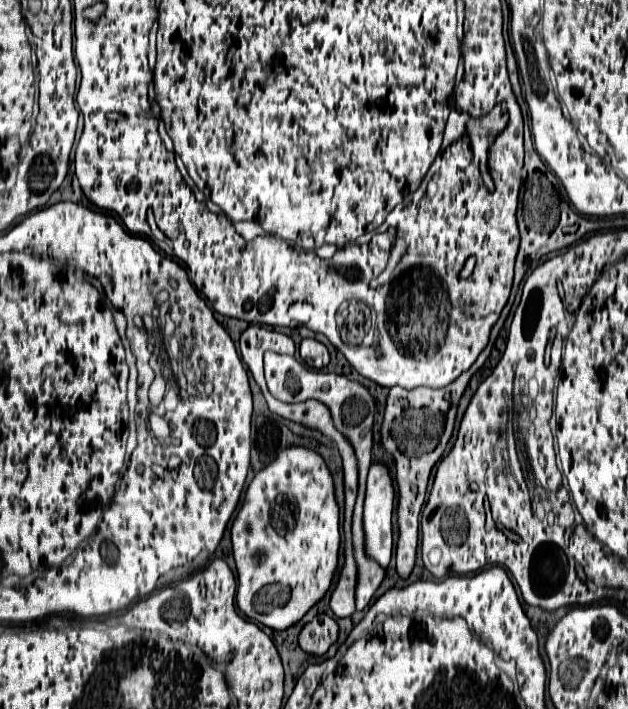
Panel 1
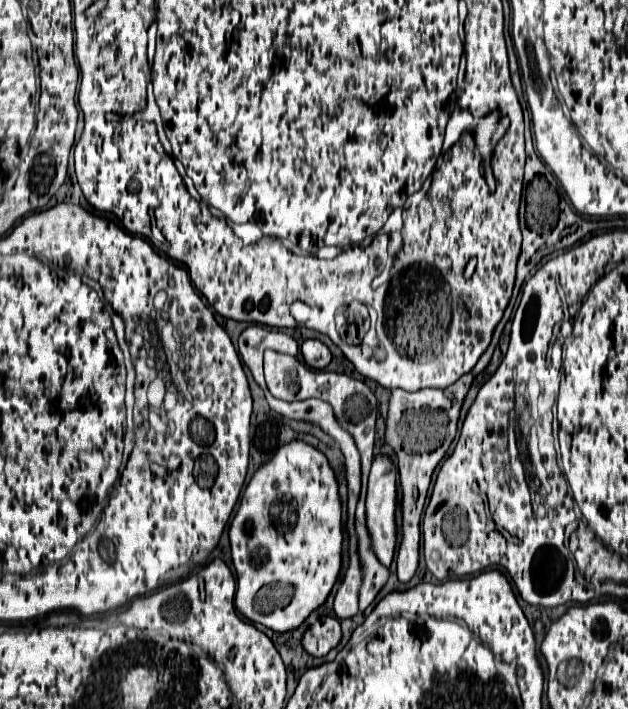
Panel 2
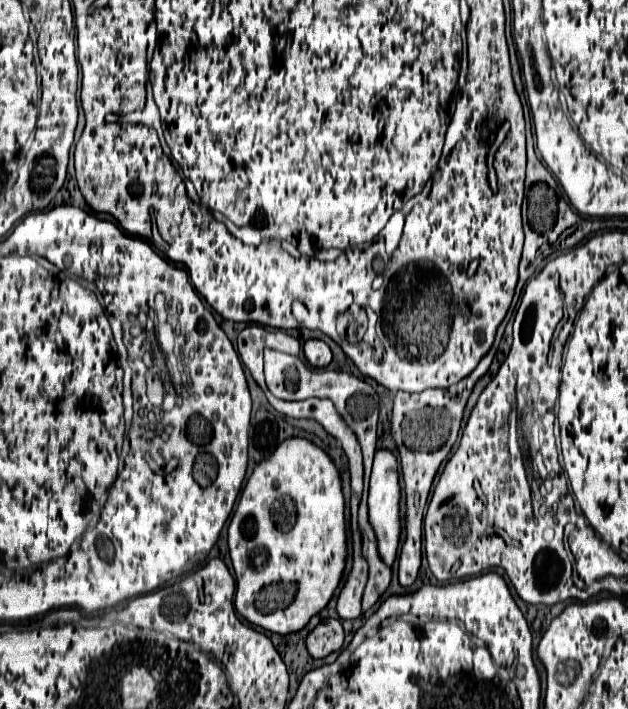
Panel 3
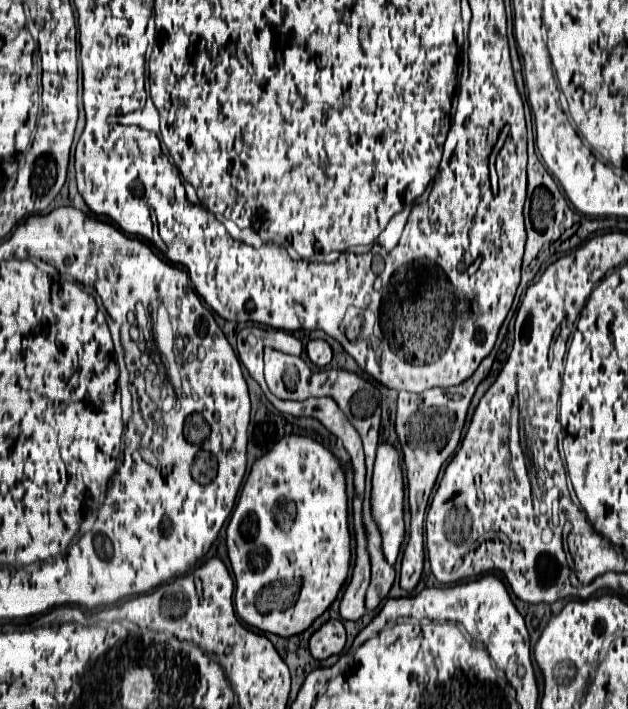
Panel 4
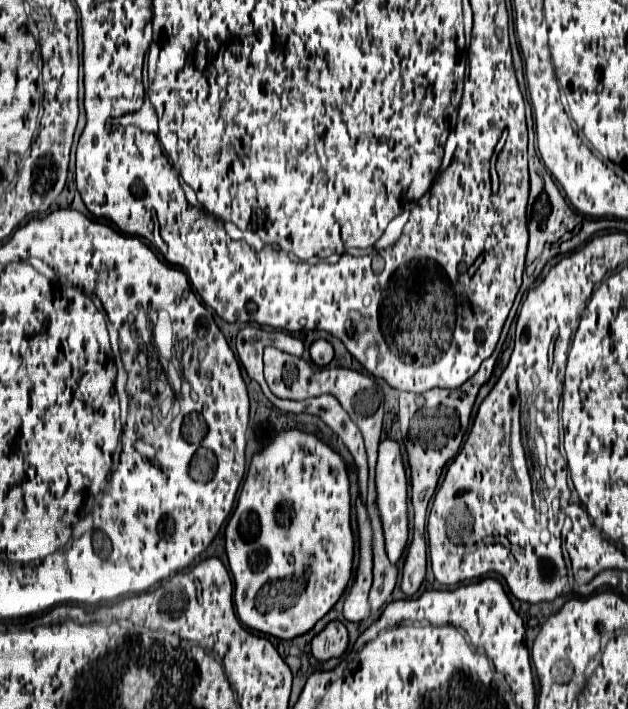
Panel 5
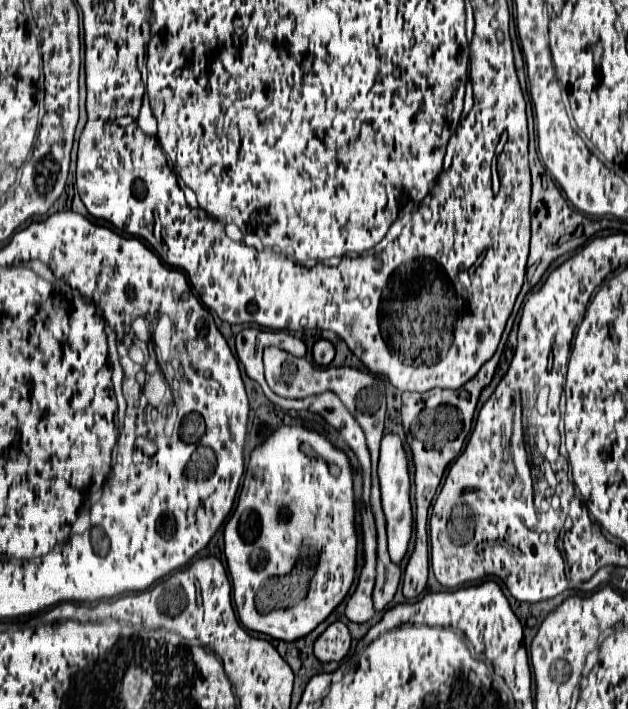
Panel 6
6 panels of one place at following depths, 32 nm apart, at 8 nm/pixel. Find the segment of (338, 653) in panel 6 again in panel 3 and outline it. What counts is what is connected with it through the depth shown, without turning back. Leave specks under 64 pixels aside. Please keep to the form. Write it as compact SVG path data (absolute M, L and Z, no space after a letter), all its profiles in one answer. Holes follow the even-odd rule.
M326 618L322 620L308 636L306 636L306 648L314 658L324 658L334 650L340 650L344 642L344 630L340 620Z

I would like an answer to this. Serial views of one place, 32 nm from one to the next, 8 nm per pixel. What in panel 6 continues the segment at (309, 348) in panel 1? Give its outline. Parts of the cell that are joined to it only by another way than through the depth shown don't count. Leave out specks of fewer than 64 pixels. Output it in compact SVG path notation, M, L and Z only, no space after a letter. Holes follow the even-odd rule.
M318 340L312 346L312 356L314 356L314 362L316 364L328 366L332 362L332 358L334 358L334 346L328 340Z

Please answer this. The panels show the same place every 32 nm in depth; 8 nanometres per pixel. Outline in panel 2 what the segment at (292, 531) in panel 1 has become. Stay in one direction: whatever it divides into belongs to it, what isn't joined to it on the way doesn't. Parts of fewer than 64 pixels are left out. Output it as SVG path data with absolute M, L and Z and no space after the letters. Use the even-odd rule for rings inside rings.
M290 442L282 446L270 462L260 466L254 472L250 484L246 486L240 508L230 524L230 546L238 576L234 602L236 608L250 622L262 624L274 632L286 632L298 628L314 608L324 604L336 582L334 576L340 572L342 560L342 508L334 470L330 468L326 456L304 442ZM274 512L296 512L292 516L294 518L292 524L280 530L276 542L274 542ZM336 512L340 512L340 528L336 522ZM330 518L334 518L334 526ZM274 568L284 578L274 578Z

